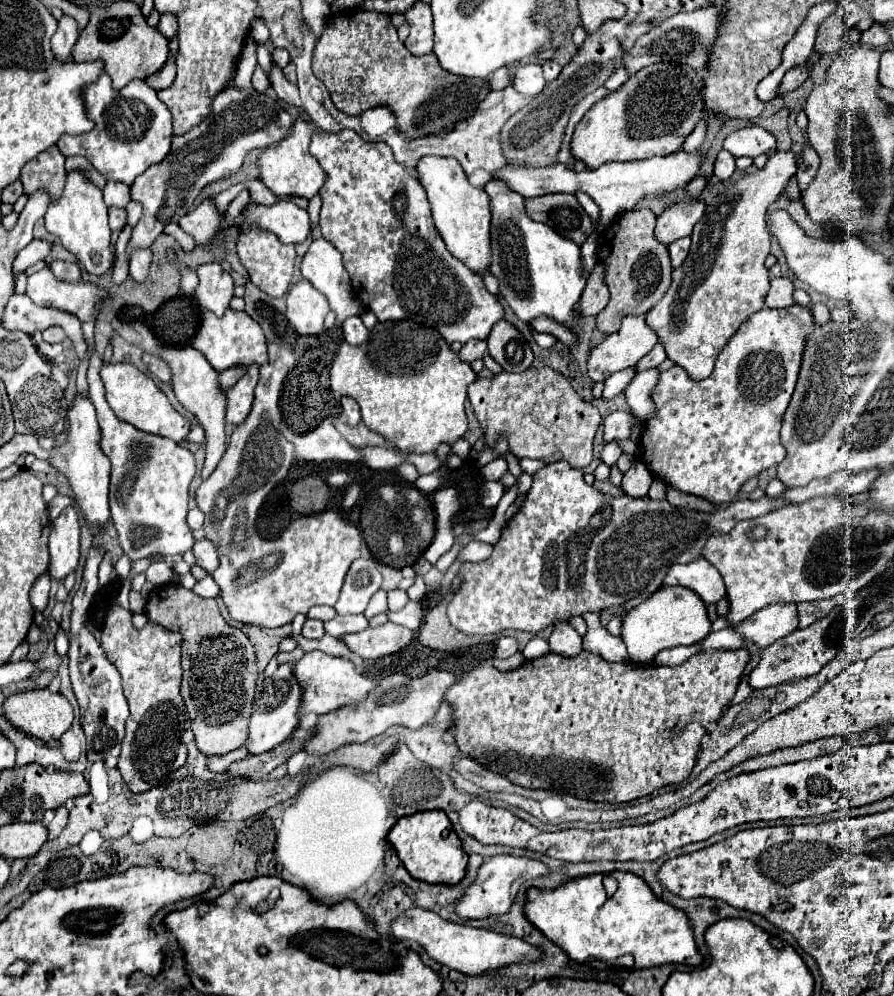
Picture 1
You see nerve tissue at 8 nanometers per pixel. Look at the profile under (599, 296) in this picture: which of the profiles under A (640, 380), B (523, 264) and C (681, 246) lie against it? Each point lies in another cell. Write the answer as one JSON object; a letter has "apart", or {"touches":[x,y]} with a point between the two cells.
{"A":"apart","B":{"touches":[579,299]},"C":"apart"}

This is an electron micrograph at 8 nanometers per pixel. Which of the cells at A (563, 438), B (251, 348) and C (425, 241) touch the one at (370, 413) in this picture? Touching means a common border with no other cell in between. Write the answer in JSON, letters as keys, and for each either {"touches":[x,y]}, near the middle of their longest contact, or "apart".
{"A":{"touches":[468,386]},"B":"apart","C":{"touches":[419,322]}}

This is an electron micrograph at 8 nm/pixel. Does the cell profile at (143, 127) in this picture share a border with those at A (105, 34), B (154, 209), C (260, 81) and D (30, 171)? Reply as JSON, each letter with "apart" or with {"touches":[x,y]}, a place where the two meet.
{"A":{"touches":[121,87]},"B":{"touches":[135,179]},"C":"apart","D":{"touches":[60,151]}}

